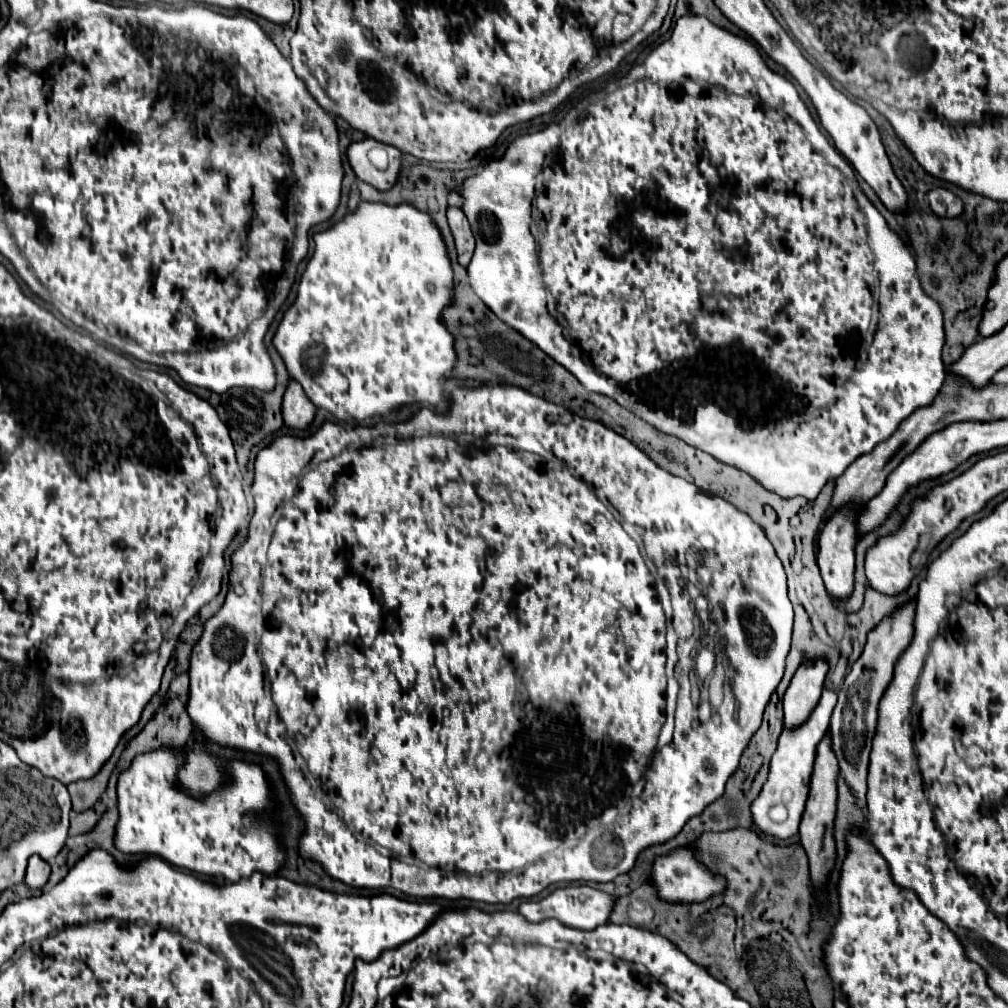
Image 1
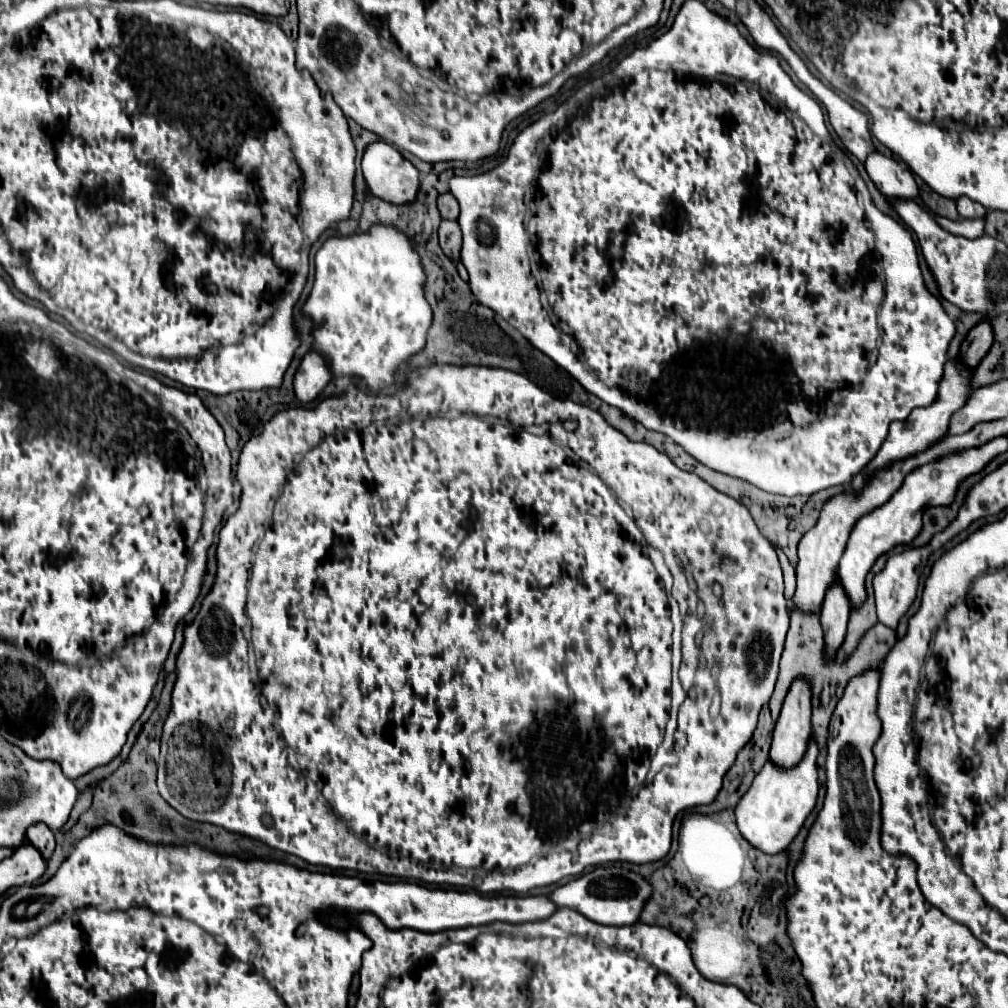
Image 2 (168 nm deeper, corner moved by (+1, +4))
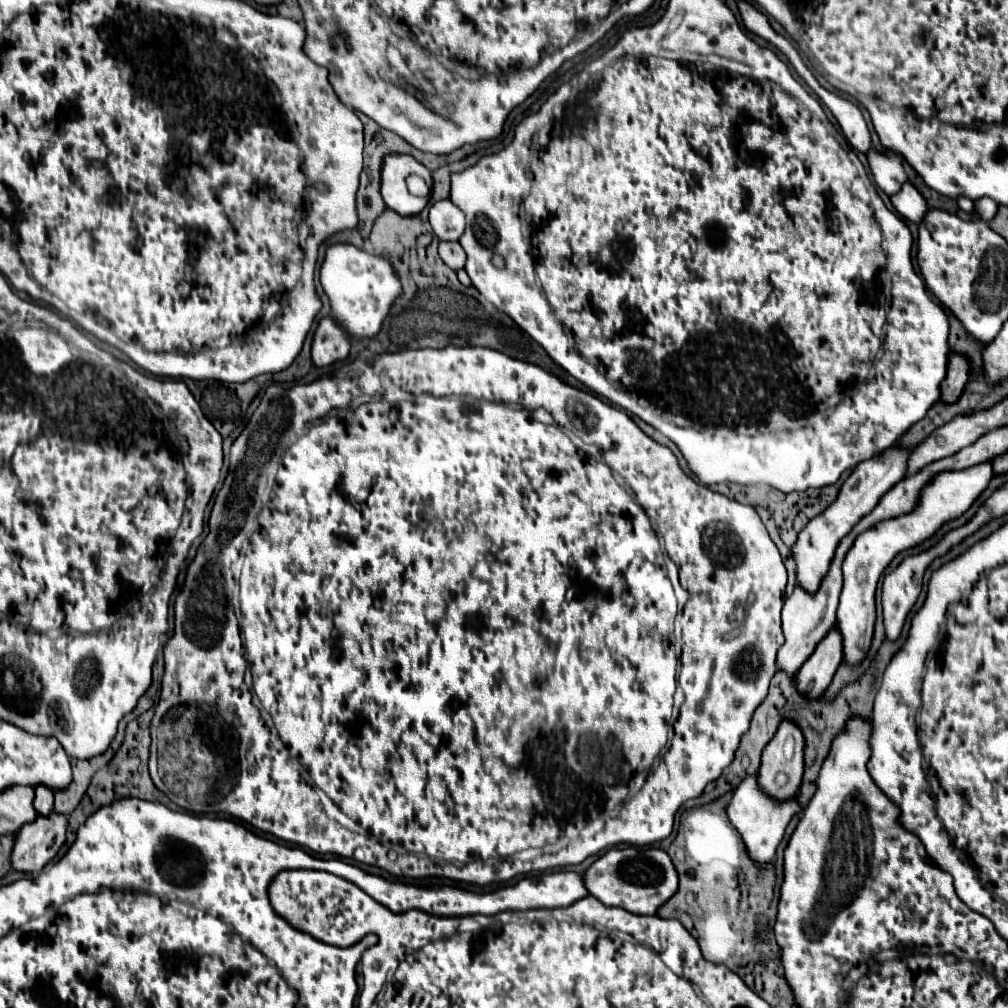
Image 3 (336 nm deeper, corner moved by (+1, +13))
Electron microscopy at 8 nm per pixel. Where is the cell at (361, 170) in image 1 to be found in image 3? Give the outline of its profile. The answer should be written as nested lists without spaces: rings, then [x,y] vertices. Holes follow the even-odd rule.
[[[387,154],[383,158],[383,166],[381,166],[381,196],[383,196],[385,204],[389,208],[397,210],[399,214],[419,214],[427,206],[427,202],[429,202],[429,198],[419,198],[419,196],[409,194],[407,184],[405,184],[409,174],[419,174],[427,184],[431,184],[431,172],[423,164],[419,164],[413,156],[407,156],[407,154]]]

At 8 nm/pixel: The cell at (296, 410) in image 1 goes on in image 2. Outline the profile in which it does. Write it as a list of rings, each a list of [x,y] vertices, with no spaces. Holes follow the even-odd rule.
[[[309,351],[295,375],[297,399],[303,403],[313,401],[323,391],[323,387],[331,381],[331,377],[333,373],[325,355],[321,355],[319,351]]]

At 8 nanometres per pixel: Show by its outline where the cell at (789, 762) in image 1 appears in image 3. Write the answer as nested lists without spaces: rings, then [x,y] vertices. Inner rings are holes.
[[[757,774],[745,778],[737,786],[737,790],[735,790],[735,794],[733,794],[733,798],[731,798],[729,806],[727,806],[729,820],[735,826],[735,830],[741,834],[741,838],[745,842],[745,848],[747,848],[747,852],[749,852],[749,856],[753,860],[757,860],[757,862],[773,862],[775,850],[777,850],[779,842],[783,840],[783,834],[785,834],[785,828],[787,828],[789,820],[803,810],[797,800],[799,800],[799,794],[795,794],[789,800],[779,800],[777,802],[775,798],[771,798],[767,792],[761,790]]]

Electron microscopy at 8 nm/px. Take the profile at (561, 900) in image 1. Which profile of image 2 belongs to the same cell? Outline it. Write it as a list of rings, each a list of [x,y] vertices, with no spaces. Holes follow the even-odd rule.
[[[609,865],[609,867],[599,867],[575,881],[569,881],[567,885],[559,887],[551,895],[551,899],[557,903],[557,907],[571,907],[575,911],[581,911],[585,917],[589,917],[595,923],[633,925],[637,923],[651,895],[653,895],[653,887],[641,873],[617,865]]]

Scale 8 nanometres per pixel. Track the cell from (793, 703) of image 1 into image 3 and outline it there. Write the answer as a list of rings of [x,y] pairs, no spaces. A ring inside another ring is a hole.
[[[785,718],[785,720],[779,724],[773,740],[765,746],[763,758],[761,758],[761,768],[759,768],[759,772],[757,772],[759,784],[761,784],[761,788],[763,788],[767,794],[771,794],[773,798],[785,800],[785,798],[791,798],[791,796],[797,792],[797,788],[799,788],[799,784],[801,784],[801,778],[803,778],[803,750],[805,750],[805,736],[803,736],[801,728],[799,728],[795,722],[791,722],[791,720]],[[779,774],[785,774],[787,782],[779,784],[779,782],[777,782]]]

